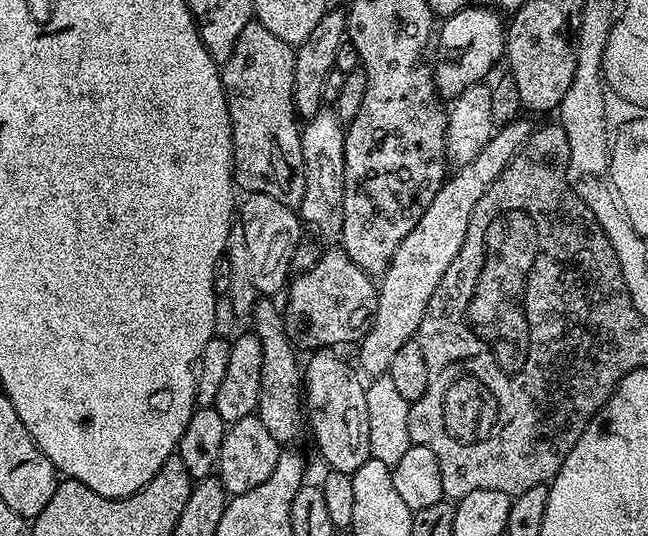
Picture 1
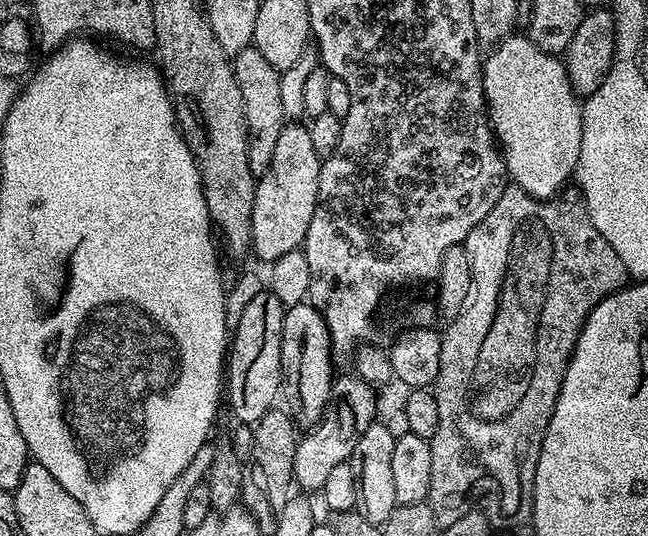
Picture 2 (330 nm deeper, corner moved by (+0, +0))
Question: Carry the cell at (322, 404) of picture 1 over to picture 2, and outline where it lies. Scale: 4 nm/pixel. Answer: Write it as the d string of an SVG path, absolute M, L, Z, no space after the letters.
M310 302L293 304L285 311L282 322L280 347L280 374L282 388L292 399L290 415L301 429L307 430L318 423L332 398L334 349L326 322L320 311Z

